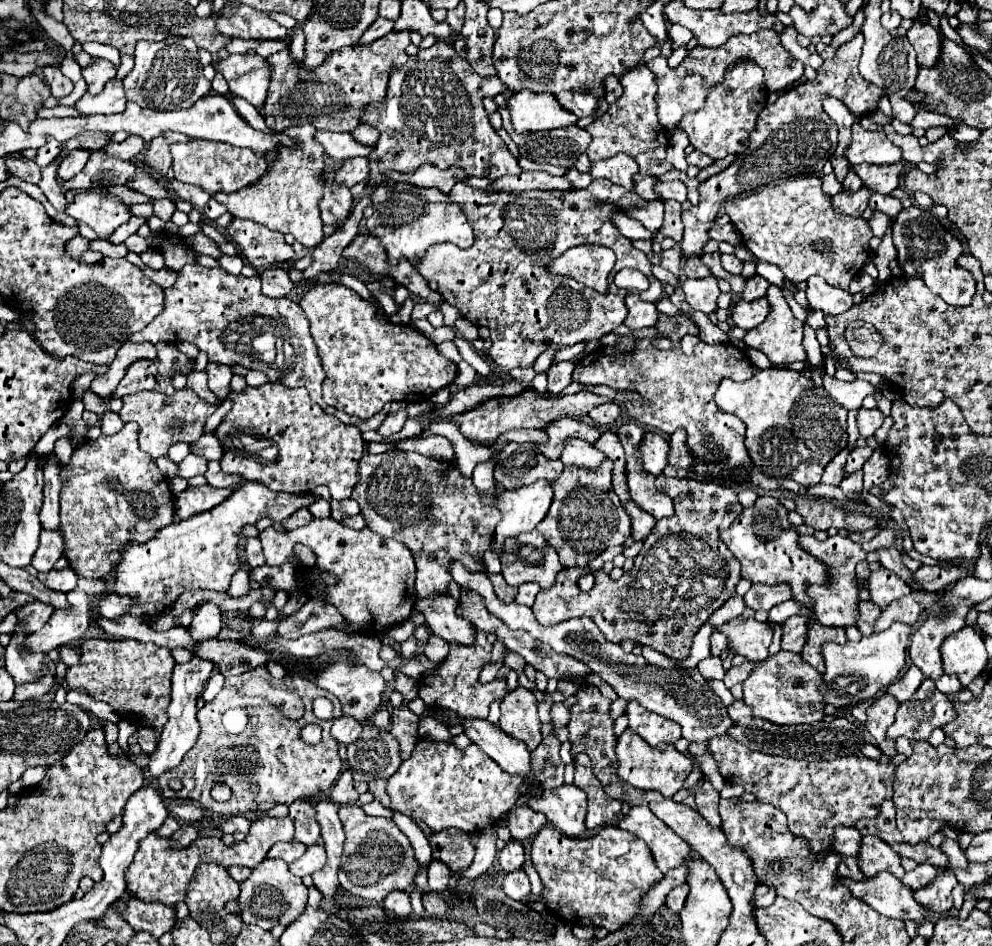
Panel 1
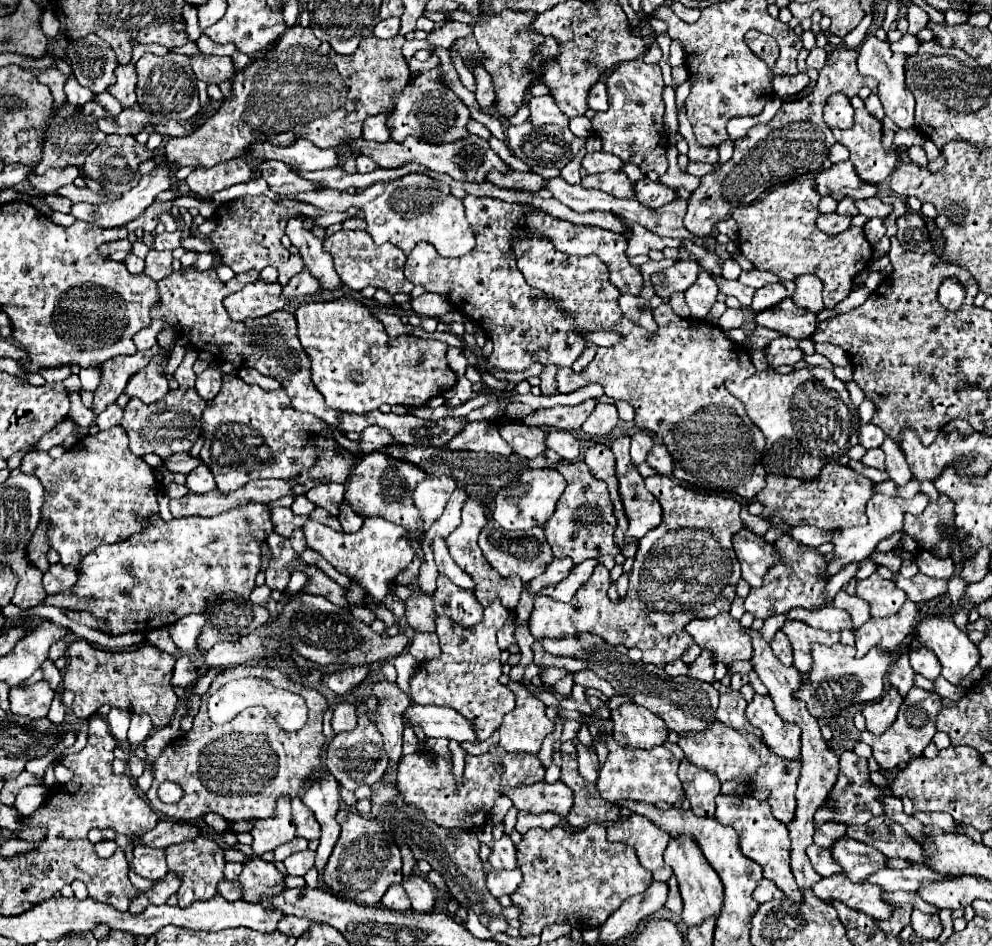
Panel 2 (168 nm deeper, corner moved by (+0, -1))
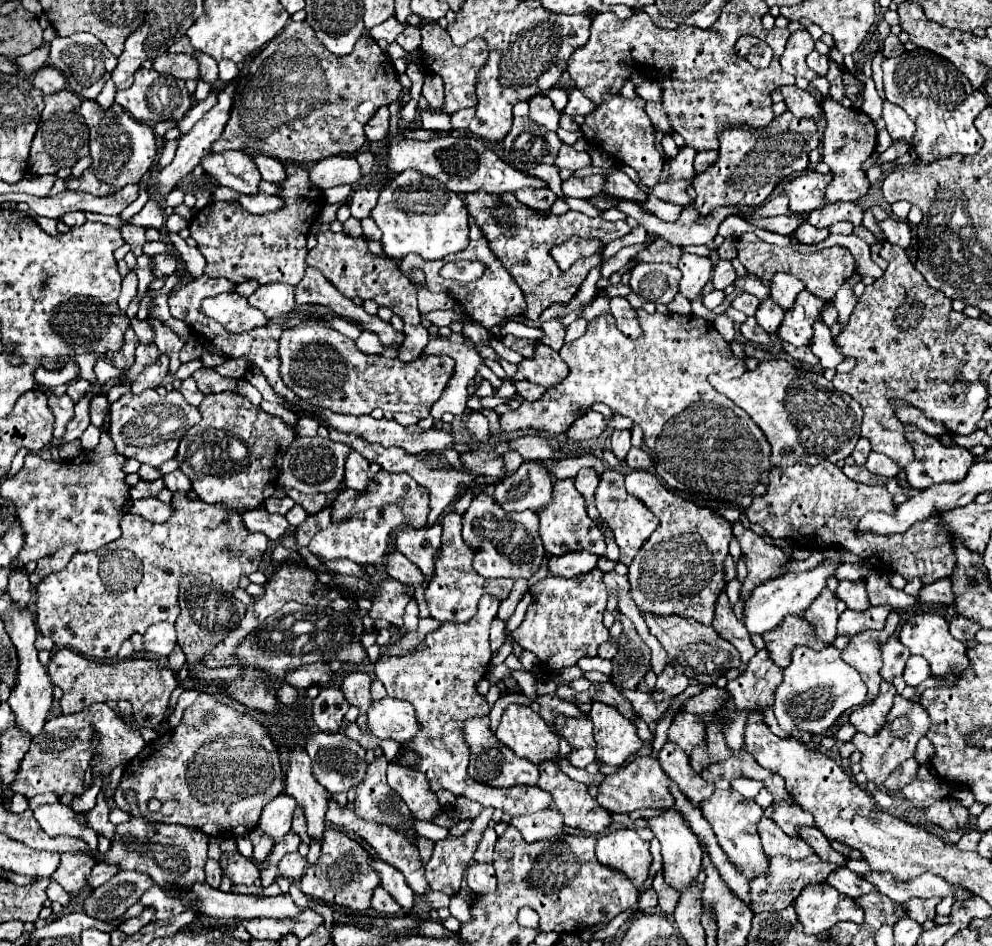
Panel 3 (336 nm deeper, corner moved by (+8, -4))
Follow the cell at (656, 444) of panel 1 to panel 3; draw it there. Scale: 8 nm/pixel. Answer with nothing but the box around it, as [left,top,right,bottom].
[611,431,631,459]

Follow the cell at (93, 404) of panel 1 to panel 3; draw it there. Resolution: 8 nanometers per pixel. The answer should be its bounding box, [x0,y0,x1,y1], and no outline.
[67,379,89,403]

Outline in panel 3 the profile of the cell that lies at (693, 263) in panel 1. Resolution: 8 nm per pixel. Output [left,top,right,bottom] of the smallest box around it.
[631,263,681,303]

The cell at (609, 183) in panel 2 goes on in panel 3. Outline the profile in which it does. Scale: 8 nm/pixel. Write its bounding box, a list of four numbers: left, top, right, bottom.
[561,175,605,199]

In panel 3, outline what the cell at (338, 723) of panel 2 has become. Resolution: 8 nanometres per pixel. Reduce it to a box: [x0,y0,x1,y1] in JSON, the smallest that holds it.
[313,689,349,731]

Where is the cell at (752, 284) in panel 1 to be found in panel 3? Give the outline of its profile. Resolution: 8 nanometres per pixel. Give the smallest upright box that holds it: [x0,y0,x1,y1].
[755,297,785,333]

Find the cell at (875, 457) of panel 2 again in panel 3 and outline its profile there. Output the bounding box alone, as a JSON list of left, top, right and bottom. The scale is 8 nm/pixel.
[865,451,899,477]

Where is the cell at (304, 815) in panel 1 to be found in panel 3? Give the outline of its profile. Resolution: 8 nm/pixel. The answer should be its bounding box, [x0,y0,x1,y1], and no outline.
[291,807,311,843]

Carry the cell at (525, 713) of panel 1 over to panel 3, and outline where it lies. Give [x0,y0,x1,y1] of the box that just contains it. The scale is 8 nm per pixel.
[495,703,559,763]

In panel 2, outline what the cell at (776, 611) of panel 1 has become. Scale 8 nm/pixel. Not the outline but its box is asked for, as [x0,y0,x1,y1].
[787,606,853,632]

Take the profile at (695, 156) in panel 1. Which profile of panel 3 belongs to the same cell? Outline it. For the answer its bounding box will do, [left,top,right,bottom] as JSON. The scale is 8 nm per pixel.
[695,151,717,173]

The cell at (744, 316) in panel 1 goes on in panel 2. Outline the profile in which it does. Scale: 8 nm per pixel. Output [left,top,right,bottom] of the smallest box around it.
[755,298,817,340]

